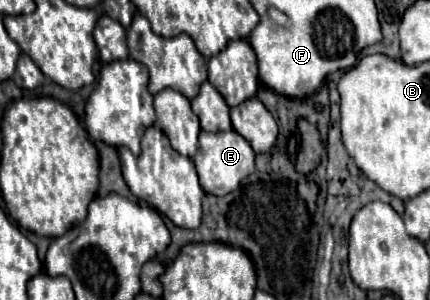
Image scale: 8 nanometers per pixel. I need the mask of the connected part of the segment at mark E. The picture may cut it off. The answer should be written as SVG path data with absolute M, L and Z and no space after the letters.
M234 130L216 134L202 132L198 142L198 154L194 156L194 166L198 170L204 192L214 196L226 196L228 192L234 192L240 186L240 182L254 172L254 156L256 154L252 146Z

